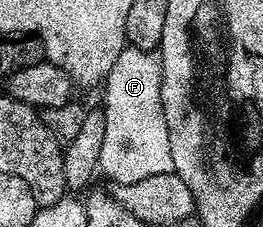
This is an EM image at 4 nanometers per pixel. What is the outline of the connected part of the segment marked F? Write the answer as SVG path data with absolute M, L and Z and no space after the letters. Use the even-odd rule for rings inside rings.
M127 45L106 75L103 90L105 128L99 167L112 172L111 181L117 184L135 184L155 174L173 172L163 108L161 57Z

